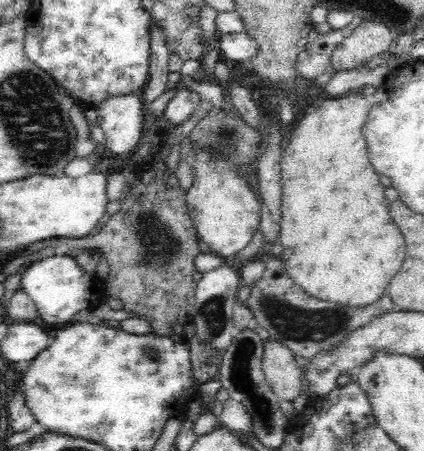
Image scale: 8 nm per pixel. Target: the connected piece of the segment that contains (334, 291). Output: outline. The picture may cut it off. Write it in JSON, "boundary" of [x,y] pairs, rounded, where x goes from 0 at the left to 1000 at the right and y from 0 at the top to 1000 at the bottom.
{"boundary":[[[854,197],[842,200],[828,200],[825,204],[818,204],[816,208],[809,208],[807,213],[800,213],[797,217],[769,217],[748,239],[743,239],[743,246],[738,251],[722,251],[710,266],[705,266],[705,273],[696,286],[691,286],[691,295],[686,295],[686,306],[682,313],[677,313],[677,326],[665,330],[663,341],[663,357],[660,357],[660,395],[663,395],[663,415],[665,415],[665,432],[663,432],[663,541],[667,541],[667,563],[658,574],[670,585],[672,596],[677,599],[677,605],[684,610],[684,614],[693,621],[693,627],[710,636],[712,643],[722,647],[722,652],[738,654],[745,663],[752,663],[755,667],[776,667],[776,670],[795,670],[804,674],[814,674],[816,678],[866,678],[868,672],[887,670],[899,661],[899,656],[915,645],[915,632],[917,623],[927,619],[929,610],[934,605],[941,605],[946,601],[946,592],[950,590],[950,583],[958,574],[958,530],[948,521],[946,508],[936,499],[932,499],[932,490],[922,486],[922,477],[917,477],[917,455],[913,455],[913,441],[908,441],[908,412],[899,410],[899,401],[894,401],[896,388],[889,386],[889,377],[882,375],[880,364],[870,359],[868,344],[866,344],[866,322],[861,317],[861,297],[856,297],[856,282],[861,282],[863,266],[870,264],[870,251],[875,242],[880,242],[882,220],[856,208]]]}

